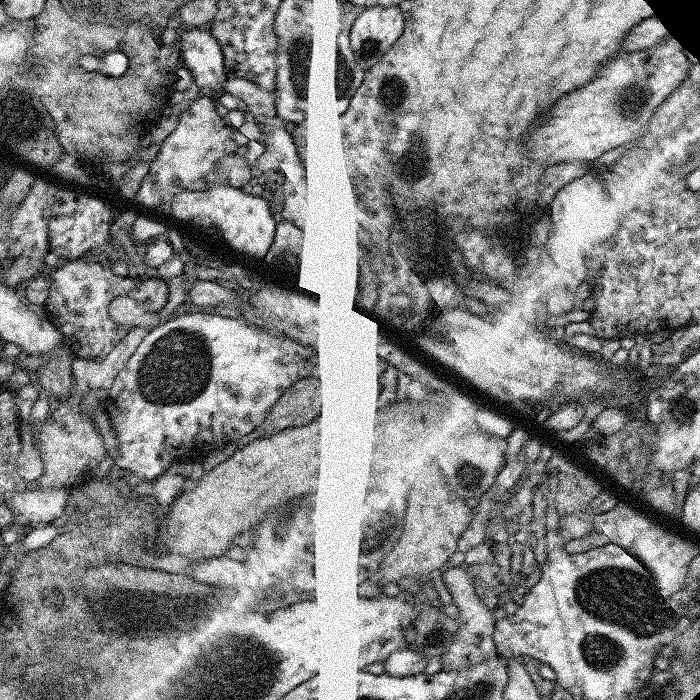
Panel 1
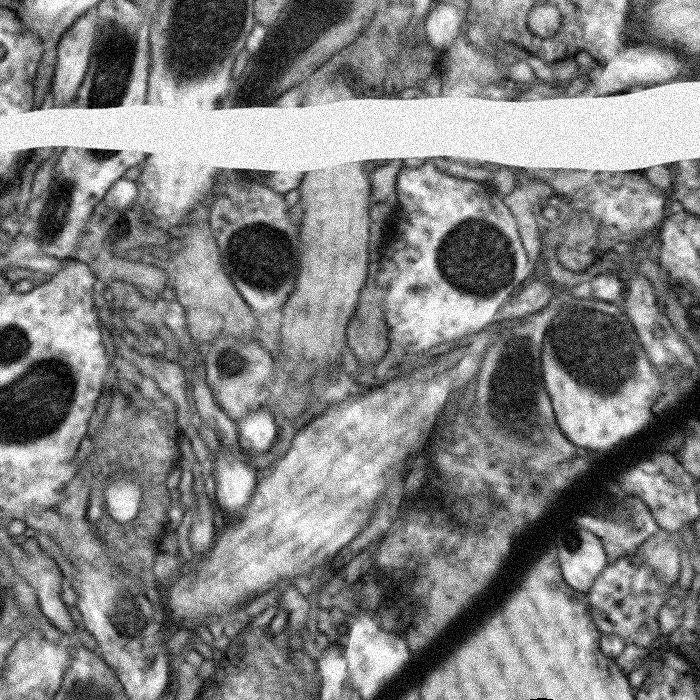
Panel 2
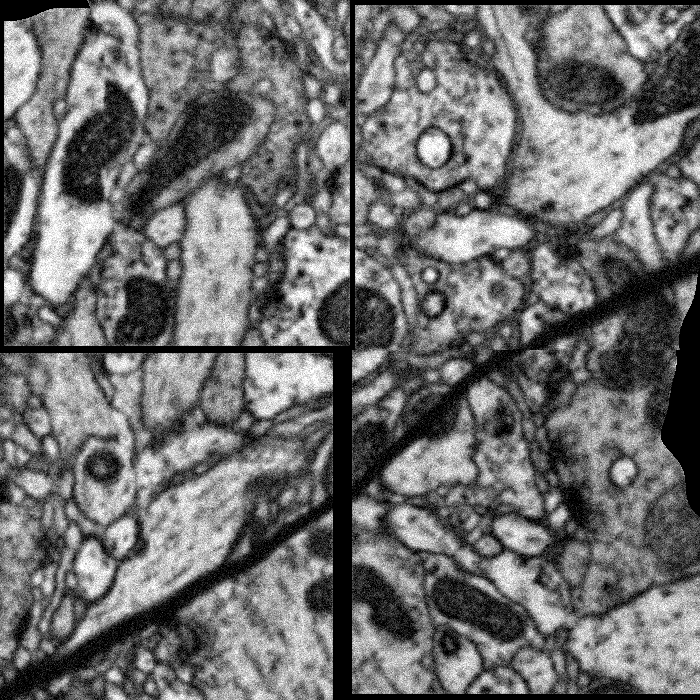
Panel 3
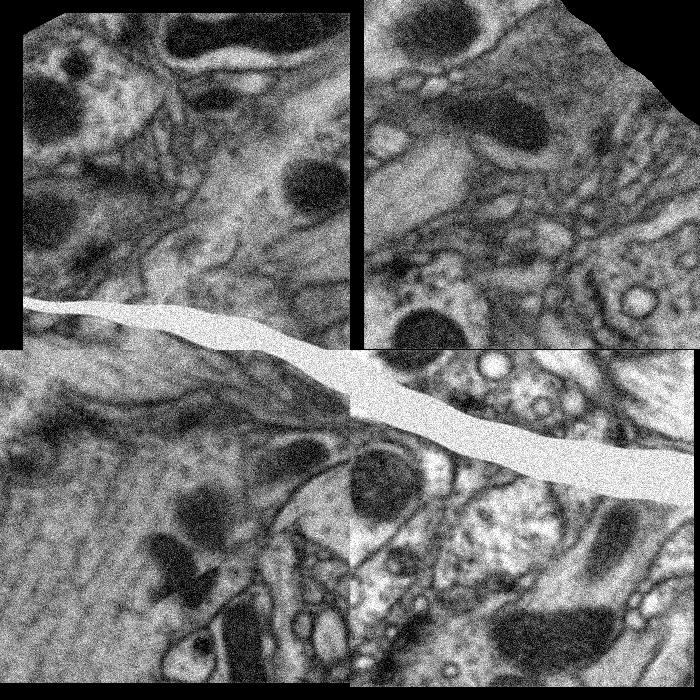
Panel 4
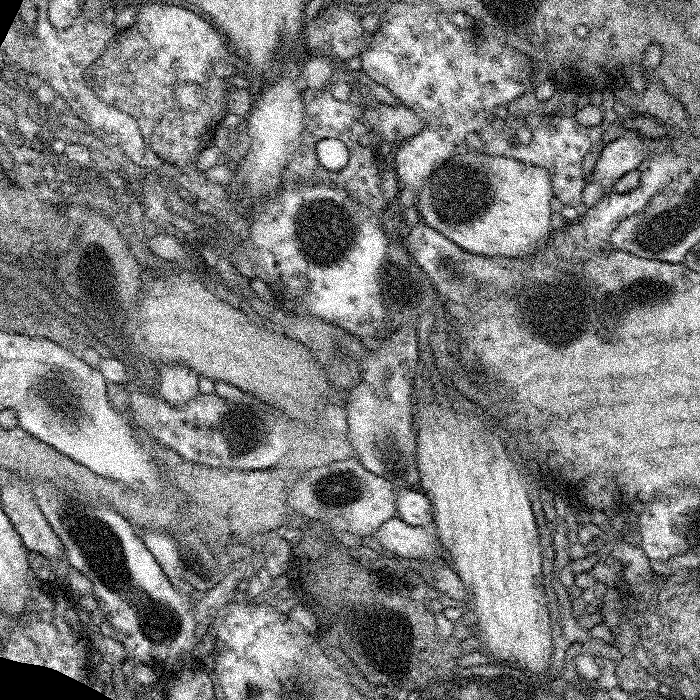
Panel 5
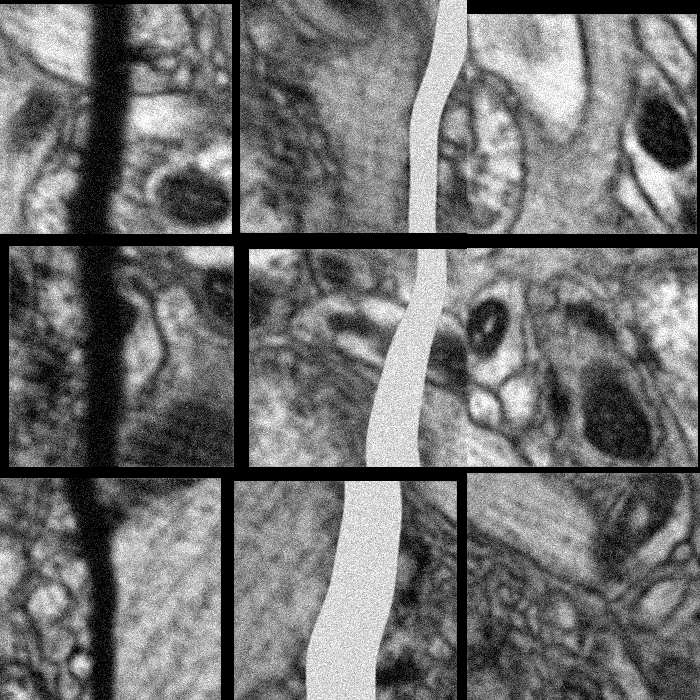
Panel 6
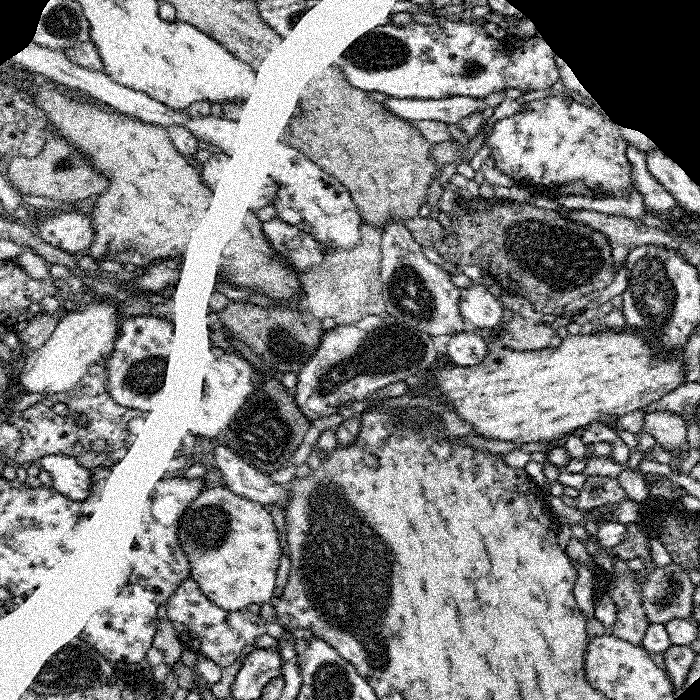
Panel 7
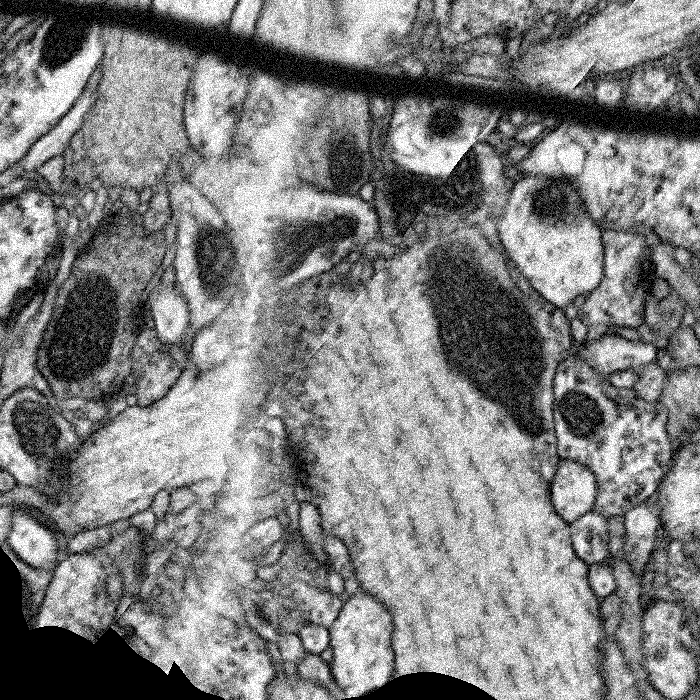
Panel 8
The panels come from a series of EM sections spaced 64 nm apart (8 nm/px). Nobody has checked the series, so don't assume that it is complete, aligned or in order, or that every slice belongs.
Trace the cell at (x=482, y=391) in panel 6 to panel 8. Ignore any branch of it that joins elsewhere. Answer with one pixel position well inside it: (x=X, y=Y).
(x=211, y=348)

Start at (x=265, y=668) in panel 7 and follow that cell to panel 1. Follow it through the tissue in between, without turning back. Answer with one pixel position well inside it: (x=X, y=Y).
(x=198, y=48)

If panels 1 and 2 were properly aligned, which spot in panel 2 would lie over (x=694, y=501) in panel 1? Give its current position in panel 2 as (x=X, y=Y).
(x=50, y=571)

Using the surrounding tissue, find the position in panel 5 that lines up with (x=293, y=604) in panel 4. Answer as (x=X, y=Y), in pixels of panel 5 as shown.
(x=614, y=204)

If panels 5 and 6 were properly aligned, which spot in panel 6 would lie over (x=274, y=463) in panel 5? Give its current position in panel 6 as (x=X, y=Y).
(x=486, y=256)

